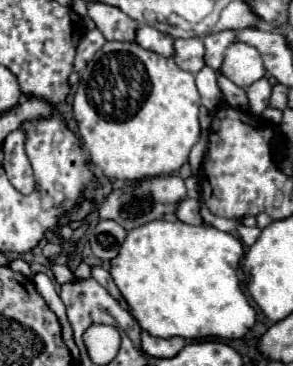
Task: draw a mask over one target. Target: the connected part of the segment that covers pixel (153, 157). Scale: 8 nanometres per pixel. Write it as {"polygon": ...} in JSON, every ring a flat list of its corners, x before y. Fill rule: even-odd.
{"polygon":[[108,41,86,65,80,75,78,89,74,93,74,119,88,147,90,161,102,169,108,179,136,181,140,177,156,177,178,171,190,155,190,149,198,143,201,136,199,112,201,97,194,85,194,75,182,71,172,57,162,57,154,51,140,49,136,43]]}

